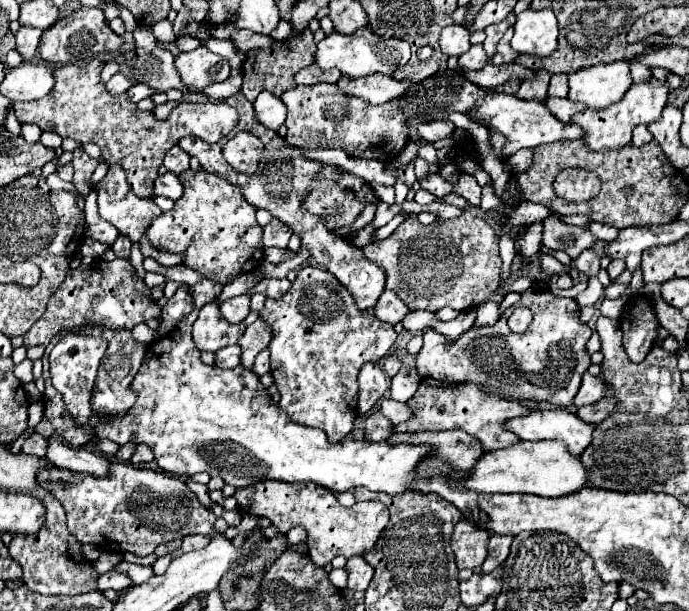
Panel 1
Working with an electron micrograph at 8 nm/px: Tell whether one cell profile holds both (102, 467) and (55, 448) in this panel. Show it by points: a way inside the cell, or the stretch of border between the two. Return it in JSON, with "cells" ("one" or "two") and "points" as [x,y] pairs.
{"cells":"one","points":[[88,465]]}

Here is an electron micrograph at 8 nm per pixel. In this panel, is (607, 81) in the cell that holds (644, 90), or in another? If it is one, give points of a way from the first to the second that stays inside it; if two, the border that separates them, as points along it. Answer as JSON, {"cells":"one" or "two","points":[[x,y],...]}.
{"cells":"two","points":[[586,108],[601,110],[610,107],[625,95],[631,88],[632,82]]}

